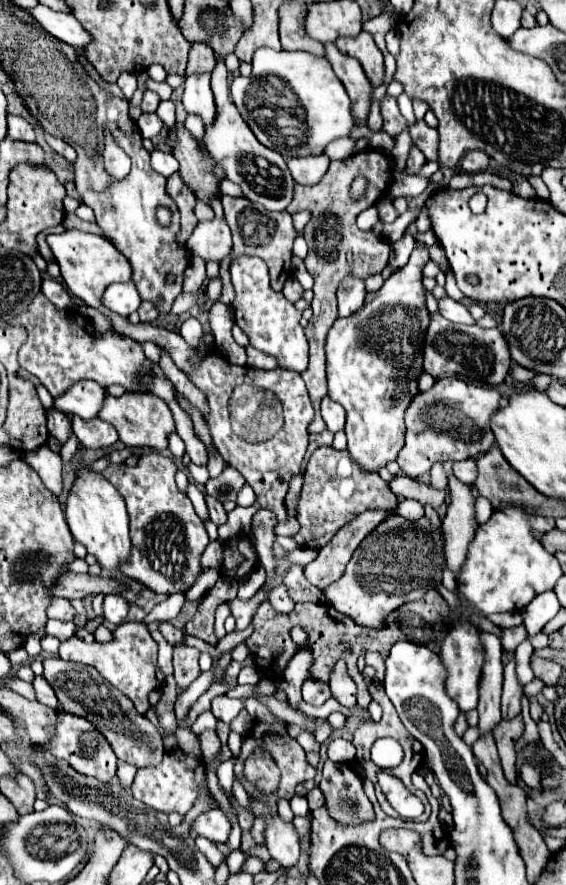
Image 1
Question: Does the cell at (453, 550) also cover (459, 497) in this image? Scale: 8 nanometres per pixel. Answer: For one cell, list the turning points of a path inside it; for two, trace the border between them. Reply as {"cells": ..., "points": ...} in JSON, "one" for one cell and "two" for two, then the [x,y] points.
{"cells":"one","points":[[463,524]]}

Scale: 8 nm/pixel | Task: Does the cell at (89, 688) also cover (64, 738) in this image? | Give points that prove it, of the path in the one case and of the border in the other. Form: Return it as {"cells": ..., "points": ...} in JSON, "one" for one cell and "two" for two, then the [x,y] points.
{"cells":"two","points":[[59,707],[62,707],[67,713],[87,718],[88,722],[91,722],[108,739],[118,761]]}

